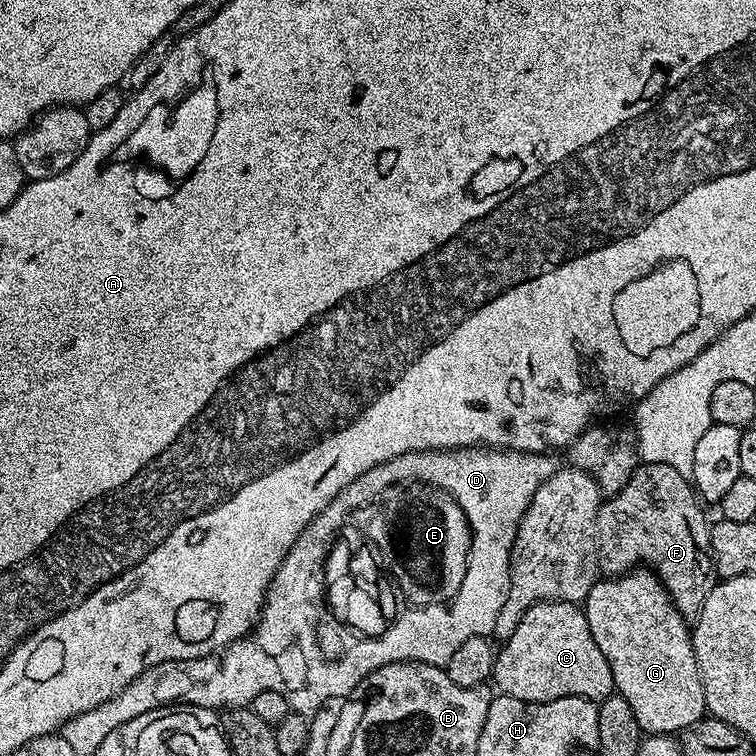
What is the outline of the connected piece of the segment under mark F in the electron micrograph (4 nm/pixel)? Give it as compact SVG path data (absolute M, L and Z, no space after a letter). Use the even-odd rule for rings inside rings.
M641 463L632 472L632 477L628 480L628 485L618 494L607 497L601 503L598 514L596 515L596 567L605 577L615 578L622 576L627 572L633 571L637 567L636 560L641 560L641 565L647 566L651 571L655 572L656 577L660 579L660 585L668 592L668 597L672 599L672 604L678 610L678 614L682 614L685 620L692 622L699 616L702 606L708 597L708 591L712 589L714 577L716 576L716 566L712 563L712 534L710 531L710 520L704 517L705 509L702 507L701 501L698 499L689 477L678 474L678 470L674 470L674 466L666 466L665 464L645 464Z

